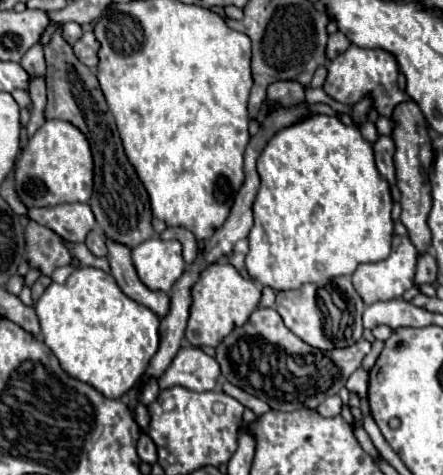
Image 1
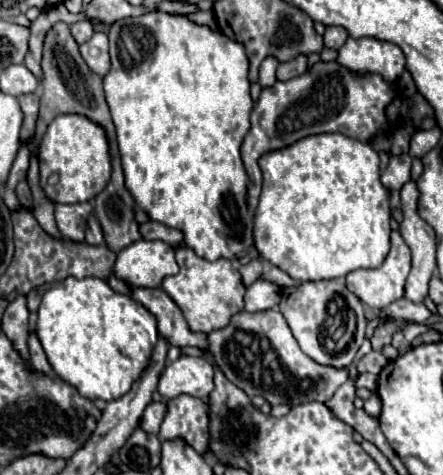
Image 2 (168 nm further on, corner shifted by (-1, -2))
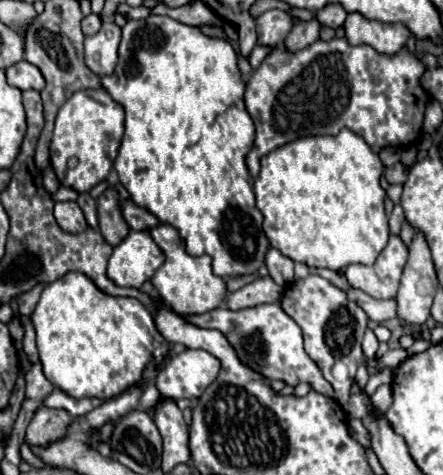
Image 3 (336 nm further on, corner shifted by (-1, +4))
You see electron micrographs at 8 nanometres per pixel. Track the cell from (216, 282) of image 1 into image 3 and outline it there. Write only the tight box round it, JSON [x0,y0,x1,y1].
[150,225,228,317]

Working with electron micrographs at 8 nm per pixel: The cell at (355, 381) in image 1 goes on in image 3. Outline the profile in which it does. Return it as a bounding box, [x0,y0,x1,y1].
[361,329,379,358]

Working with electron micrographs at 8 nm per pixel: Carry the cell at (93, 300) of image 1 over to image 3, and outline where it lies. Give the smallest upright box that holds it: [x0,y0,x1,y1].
[32,271,156,399]

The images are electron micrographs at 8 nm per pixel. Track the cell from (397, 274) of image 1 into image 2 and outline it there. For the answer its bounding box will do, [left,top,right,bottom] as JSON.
[346,231,410,309]

